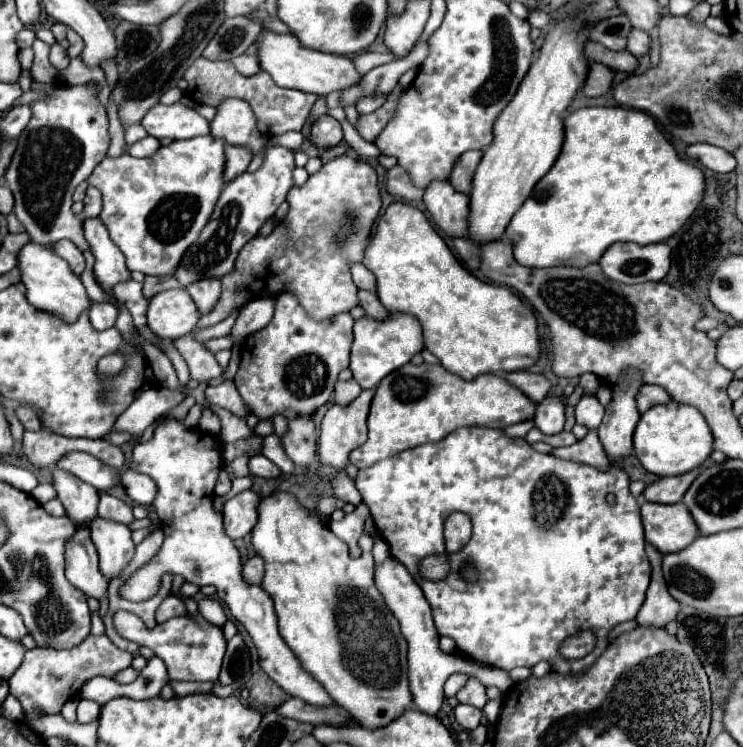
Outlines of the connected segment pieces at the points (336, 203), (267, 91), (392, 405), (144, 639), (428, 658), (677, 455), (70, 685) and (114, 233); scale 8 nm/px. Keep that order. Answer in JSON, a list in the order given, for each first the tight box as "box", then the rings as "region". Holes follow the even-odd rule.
[{"box":[174,154,380,382],"region":[[[344,154],[326,162],[318,174],[310,176],[304,186],[294,186],[288,192],[290,212],[284,222],[280,222],[270,236],[256,236],[236,260],[234,274],[222,278],[222,296],[212,314],[200,318],[196,330],[178,338],[174,342],[176,350],[186,360],[192,380],[212,382],[222,376],[222,368],[215,356],[206,350],[204,343],[198,343],[194,335],[202,328],[214,326],[228,318],[228,314],[248,302],[250,298],[260,298],[268,294],[280,294],[280,290],[294,292],[300,304],[312,318],[330,318],[332,314],[350,312],[358,304],[356,284],[352,282],[350,262],[360,262],[364,258],[364,246],[374,218],[380,210],[380,186],[376,170],[362,158]],[[348,228],[338,242],[332,242],[332,234]]]},{"box":[184,58,318,136],"region":[[[198,58],[186,70],[184,80],[188,82],[188,96],[194,102],[218,106],[224,98],[230,98],[230,96],[246,100],[252,106],[252,110],[258,118],[258,130],[262,132],[262,136],[270,136],[270,134],[276,136],[276,134],[284,134],[284,132],[290,132],[290,130],[302,130],[302,126],[304,126],[304,122],[310,114],[310,108],[318,98],[308,92],[280,88],[264,72],[258,72],[258,74],[246,78],[246,76],[240,76],[230,62],[212,62],[212,60],[206,60],[206,58]]]},{"box":[350,364,536,468],"region":[[[406,364],[388,374],[376,388],[368,414],[368,440],[350,454],[350,462],[368,468],[378,460],[416,448],[426,442],[440,442],[462,426],[506,428],[534,418],[536,406],[516,386],[498,374],[480,374],[472,382],[448,374],[440,364]]]},{"box":[116,612,226,682],"region":[[[128,612],[116,614],[116,630],[138,644],[148,646],[158,658],[164,660],[170,680],[192,680],[192,682],[216,682],[226,652],[226,638],[220,626],[210,624],[200,614],[176,616],[164,624],[156,624],[148,630],[140,618]]]},{"box":[376,558,514,716],"region":[[[388,558],[388,562],[376,566],[376,586],[384,594],[384,600],[388,602],[388,608],[392,610],[392,614],[396,614],[396,620],[400,622],[402,634],[408,642],[408,680],[410,680],[414,708],[422,710],[424,714],[434,716],[444,702],[442,686],[448,680],[448,676],[454,672],[470,672],[470,676],[476,674],[486,686],[498,686],[502,692],[506,692],[514,684],[510,680],[508,672],[478,668],[460,656],[446,654],[440,650],[440,644],[438,644],[440,636],[434,626],[434,620],[432,620],[432,610],[430,610],[420,586],[414,582],[414,578],[408,574],[408,570],[404,570],[404,566],[400,566],[400,562],[396,562],[394,558]]]},{"box":[634,404,714,476],"region":[[[660,404],[652,406],[642,414],[636,434],[634,434],[634,452],[642,466],[656,476],[678,476],[688,470],[698,468],[714,450],[712,432],[708,430],[708,422],[704,416],[688,404]]]},{"box":[10,636,132,714],"region":[[[88,636],[82,644],[72,650],[54,650],[54,648],[34,648],[28,650],[20,668],[12,674],[10,694],[18,698],[24,712],[44,710],[48,714],[58,714],[62,704],[70,700],[70,696],[78,696],[82,684],[86,684],[94,676],[112,678],[116,672],[128,668],[132,664],[132,654],[116,648],[108,636]]]},{"box":[88,136,226,276],"region":[[[198,136],[190,140],[176,140],[168,146],[162,146],[150,158],[132,158],[122,154],[120,158],[104,158],[88,178],[88,184],[100,188],[102,192],[102,214],[100,220],[110,232],[110,238],[126,256],[128,270],[140,270],[150,276],[172,276],[176,262],[184,256],[184,250],[200,236],[200,230],[206,226],[212,206],[218,202],[218,196],[224,188],[224,166],[226,166],[226,142],[222,138]]]}]

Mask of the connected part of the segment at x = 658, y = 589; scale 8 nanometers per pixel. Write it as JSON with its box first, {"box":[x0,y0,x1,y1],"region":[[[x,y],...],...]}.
{"box":[636,544,680,626],"region":[[[646,544],[646,554],[652,564],[652,580],[646,592],[646,600],[636,616],[636,622],[642,626],[666,626],[666,622],[676,618],[680,602],[670,596],[668,584],[662,576],[664,554],[660,554],[652,544]]]}

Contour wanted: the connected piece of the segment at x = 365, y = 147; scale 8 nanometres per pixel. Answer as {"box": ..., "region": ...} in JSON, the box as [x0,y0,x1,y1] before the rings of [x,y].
{"box":[341,120,381,158],"region":[[[344,120],[341,127],[344,140],[359,156],[370,158],[381,155],[378,148],[373,143],[366,142],[348,120]]]}

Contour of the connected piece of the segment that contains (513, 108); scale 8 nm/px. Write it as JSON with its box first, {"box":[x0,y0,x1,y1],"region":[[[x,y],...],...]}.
{"box":[468,18,588,244],"region":[[[566,18],[552,26],[550,34],[544,40],[544,46],[530,66],[528,74],[524,76],[516,96],[512,102],[502,110],[498,120],[494,122],[494,140],[484,152],[482,162],[478,164],[474,178],[472,178],[472,192],[470,192],[470,214],[468,214],[468,236],[476,244],[486,244],[494,242],[500,236],[504,236],[504,230],[510,222],[510,218],[520,210],[524,200],[530,196],[532,188],[536,182],[552,168],[554,158],[560,154],[560,146],[564,140],[564,124],[562,124],[562,114],[570,106],[576,90],[582,88],[584,84],[584,74],[588,72],[588,60],[584,58],[584,40],[580,36],[582,32],[582,22]]]}

